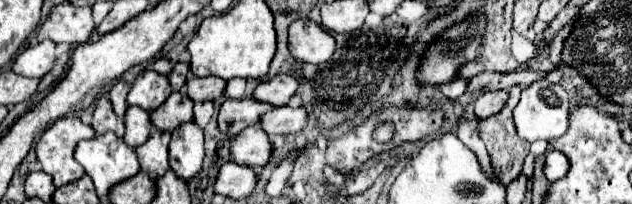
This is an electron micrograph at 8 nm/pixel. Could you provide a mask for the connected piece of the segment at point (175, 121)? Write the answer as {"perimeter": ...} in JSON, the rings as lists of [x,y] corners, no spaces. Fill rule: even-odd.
{"perimeter":[[[173,92],[163,106],[151,112],[151,122],[161,132],[173,132],[177,126],[193,122],[193,102],[183,92]]]}

